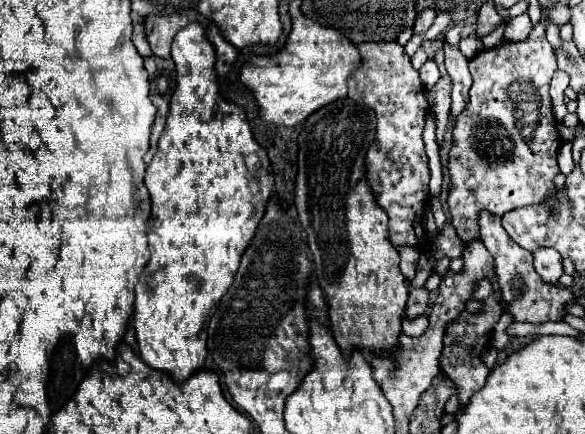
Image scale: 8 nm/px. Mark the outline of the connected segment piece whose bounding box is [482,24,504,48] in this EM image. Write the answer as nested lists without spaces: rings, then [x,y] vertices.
[[[504,24],[500,28],[496,28],[496,32],[490,32],[488,36],[482,38],[484,48],[496,48],[498,44],[502,44],[502,32],[504,32]]]

